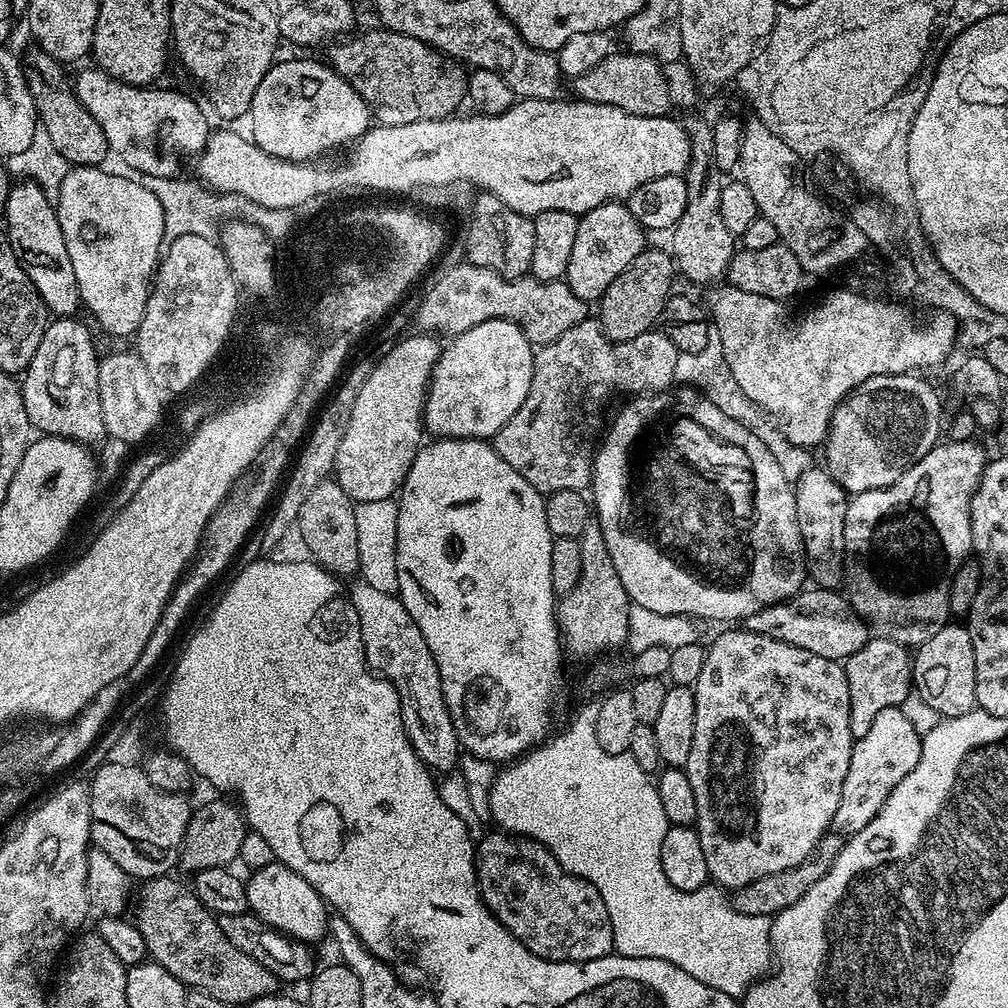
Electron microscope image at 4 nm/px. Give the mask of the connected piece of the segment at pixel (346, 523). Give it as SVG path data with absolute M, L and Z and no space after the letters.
M335 479L318 482L306 495L298 510L295 527L308 547L307 555L321 568L337 578L355 577L360 571L358 562L358 526L354 501L342 490Z

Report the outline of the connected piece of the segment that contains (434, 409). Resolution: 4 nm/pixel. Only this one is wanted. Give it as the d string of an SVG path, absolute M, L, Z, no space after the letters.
M487 320L478 326L474 326L465 332L457 332L451 337L449 344L445 343L440 349L440 357L436 359L436 365L432 368L432 378L428 382L426 389L426 399L422 405L422 424L425 429L428 428L436 438L446 440L482 440L487 441L494 438L502 430L502 426L506 426L506 422L510 422L510 418L514 418L514 414L518 414L518 406L522 406L522 402L526 402L526 394L530 394L530 378L532 377L532 358L534 355L534 345L528 341L526 334L514 322L509 320Z

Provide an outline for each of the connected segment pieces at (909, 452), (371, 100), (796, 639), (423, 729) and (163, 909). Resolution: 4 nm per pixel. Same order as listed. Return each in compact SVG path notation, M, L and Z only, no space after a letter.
M901 374L898 376L875 376L866 382L862 382L857 386L842 403L836 407L832 415L832 421L828 427L828 439L822 445L824 456L828 459L826 470L836 481L844 487L845 492L855 494L857 492L869 492L870 490L878 490L890 486L894 482L898 482L898 478L902 478L902 474L906 474L906 470L910 470L910 466L917 464L930 449L935 448L942 436L942 426L940 430L940 396L927 384L924 380L919 380L916 374Z
M376 26L373 32L355 36L347 42L333 43L327 49L326 60L338 75L347 79L368 105L371 115L380 119L377 121L381 125L402 126L415 120L447 120L460 103L465 103L469 73L452 57L437 52L421 40L380 26Z
M810 588L797 592L791 600L771 604L745 616L742 626L747 632L762 634L766 638L786 642L790 646L798 646L798 650L810 650L810 654L818 654L818 658L843 662L858 654L858 650L862 650L870 639L870 628L864 617L852 607L847 595L831 588Z
M363 578L357 579L356 585L350 588L350 599L354 610L358 614L358 622L360 623L360 633L362 634L362 642L364 643L364 656L368 659L368 666L373 672L384 677L385 680L389 680L394 686L394 690L398 694L400 699L400 713L402 714L402 722L404 723L404 729L408 735L408 740L414 746L414 750L420 755L422 763L427 764L429 769L437 770L436 768L450 768L446 770L452 770L456 764L456 755L461 755L462 749L460 746L460 739L456 736L454 730L454 722L450 718L450 710L446 706L446 698L442 694L442 678L438 674L438 666L434 662L434 654L430 654L430 646L426 646L426 640L422 638L422 630L418 630L418 626L414 622L414 618L410 618L410 614L406 610L406 606L401 602L399 595L391 596L386 594L382 590L374 590L374 586L367 584Z
M153 878L143 885L144 893L135 901L136 916L134 923L136 928L142 934L142 938L148 947L148 956L155 963L161 964L174 978L181 980L189 989L199 990L206 994L214 994L222 1002L229 1006L247 1006L252 1000L257 1000L263 996L277 995L278 978L262 962L254 962L250 954L238 950L238 946L232 945L222 934L217 917L205 908L204 903L196 897L195 892L187 883L179 884L176 880L169 878Z

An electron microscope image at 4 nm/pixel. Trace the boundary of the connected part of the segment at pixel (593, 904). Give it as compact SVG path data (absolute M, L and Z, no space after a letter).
M492 830L489 836L484 836L481 840L479 837L474 848L474 859L476 862L476 881L480 884L480 897L484 900L485 906L492 911L494 916L498 917L502 926L506 926L506 930L510 930L510 934L514 934L514 938L518 938L518 942L522 942L522 946L526 946L526 950L538 954L538 958L543 960L561 960L562 962L574 962L575 964L584 964L587 960L597 960L603 956L613 955L614 934L612 933L610 914L606 910L606 902L602 902L602 894L588 880L567 872L554 858L552 851L544 844L532 840L529 836L518 836L515 832Z

